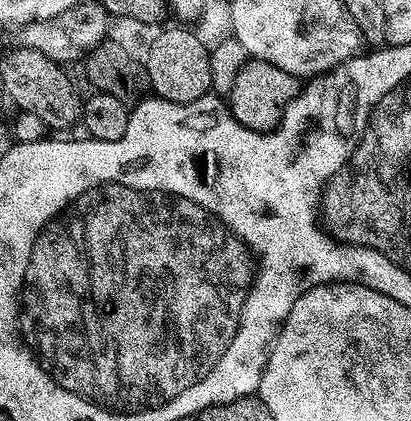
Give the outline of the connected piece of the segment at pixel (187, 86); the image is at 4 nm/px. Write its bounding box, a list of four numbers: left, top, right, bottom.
[142,27,212,105]

